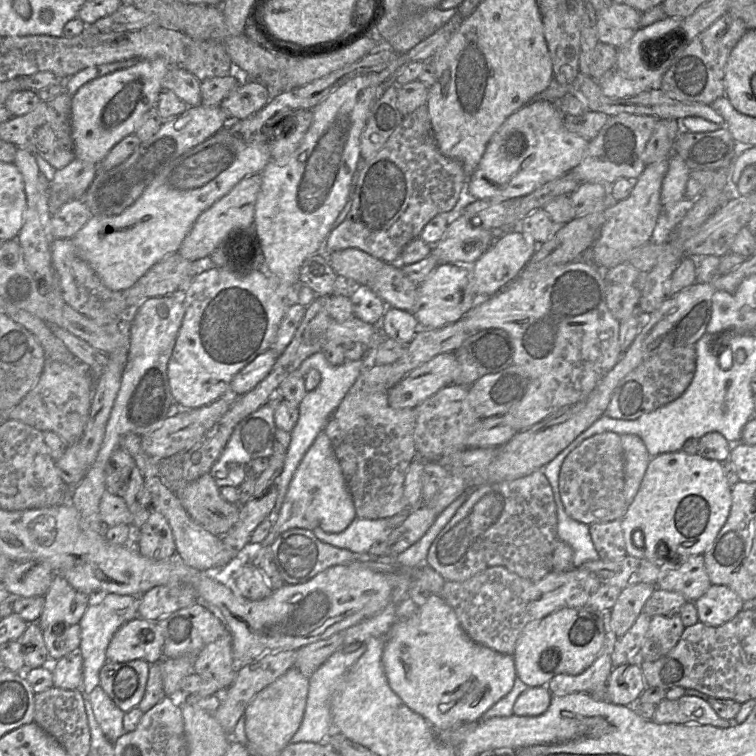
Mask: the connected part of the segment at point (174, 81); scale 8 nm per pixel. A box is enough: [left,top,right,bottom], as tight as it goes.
[162,66,200,107]

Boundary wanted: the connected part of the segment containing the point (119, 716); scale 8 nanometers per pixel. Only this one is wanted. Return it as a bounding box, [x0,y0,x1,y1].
[89,686,126,744]

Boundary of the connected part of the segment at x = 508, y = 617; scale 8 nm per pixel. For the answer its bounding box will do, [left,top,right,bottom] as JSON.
[440,566,600,656]

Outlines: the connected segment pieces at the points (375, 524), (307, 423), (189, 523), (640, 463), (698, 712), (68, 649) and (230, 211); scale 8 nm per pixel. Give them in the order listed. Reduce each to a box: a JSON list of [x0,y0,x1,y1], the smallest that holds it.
[[311,516,392,554],[272,351,374,517],[144,477,234,572],[620,434,652,506],[651,695,732,728],[43,623,80,664],[177,174,261,261]]

